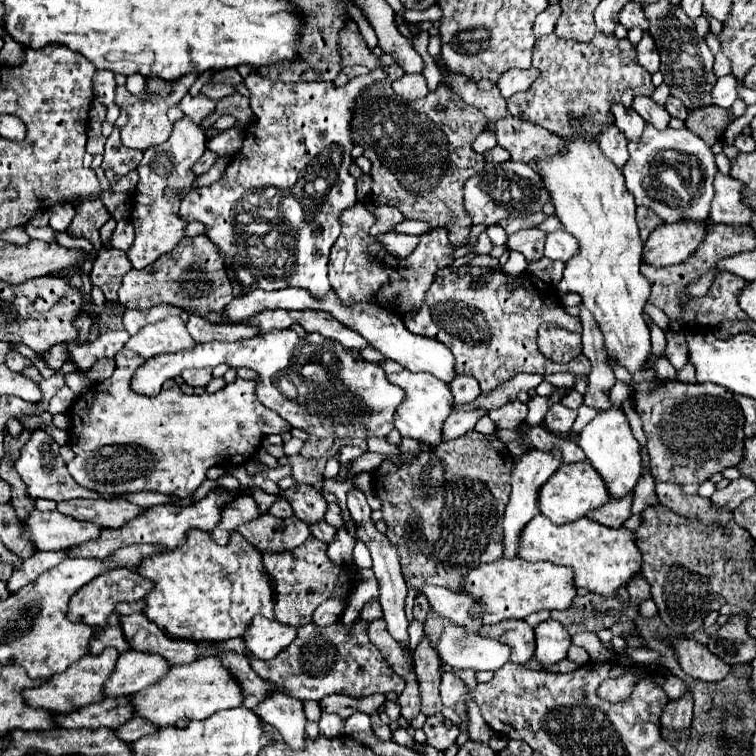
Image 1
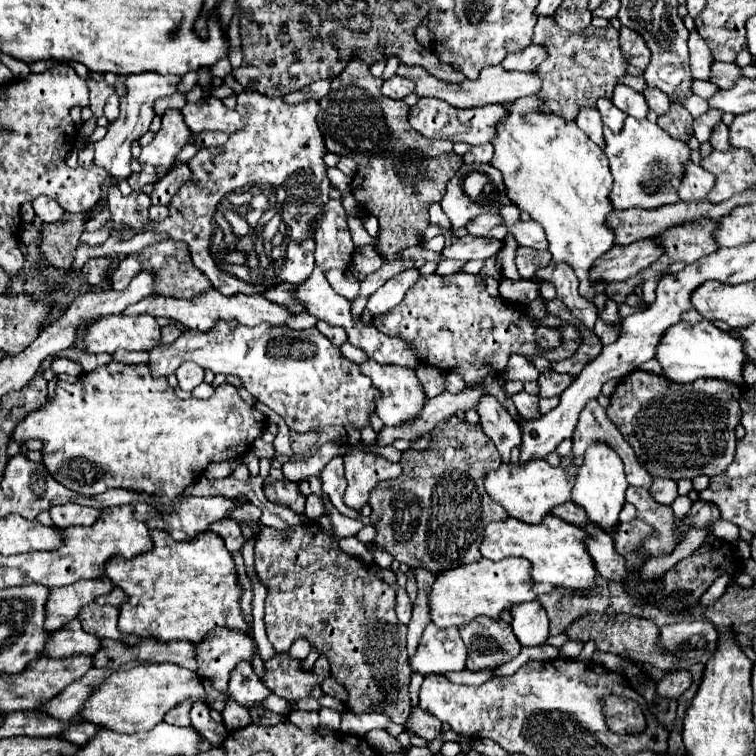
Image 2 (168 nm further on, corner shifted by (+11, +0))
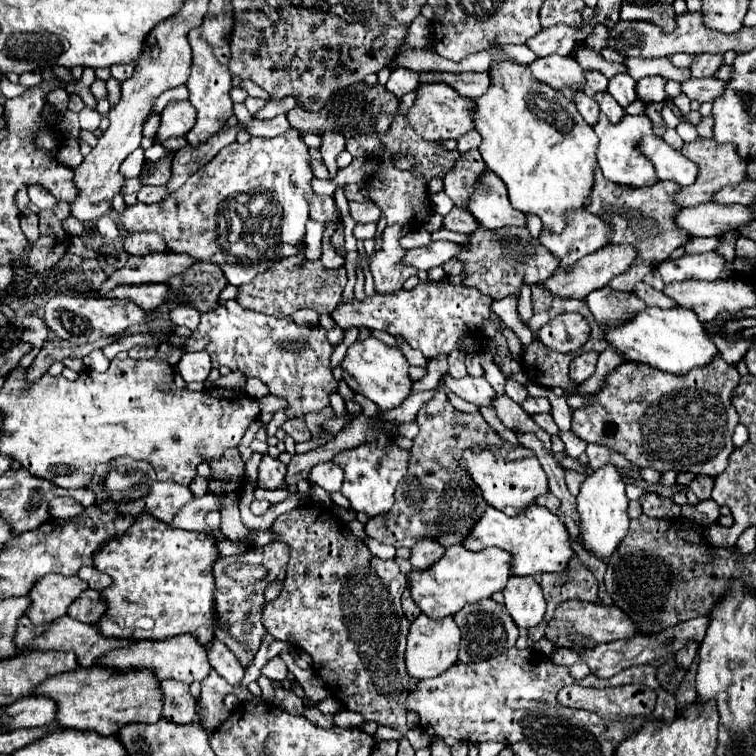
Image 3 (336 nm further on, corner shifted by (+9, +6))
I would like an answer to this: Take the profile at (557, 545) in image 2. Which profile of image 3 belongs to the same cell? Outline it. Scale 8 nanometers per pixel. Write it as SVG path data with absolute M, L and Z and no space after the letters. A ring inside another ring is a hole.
M530 505L524 513L514 517L508 517L494 507L486 507L482 519L478 519L478 523L464 537L462 547L468 551L482 551L486 547L498 547L508 551L512 555L512 575L538 575L548 571L558 573L574 555L564 523L558 519L558 515L546 511L540 505Z

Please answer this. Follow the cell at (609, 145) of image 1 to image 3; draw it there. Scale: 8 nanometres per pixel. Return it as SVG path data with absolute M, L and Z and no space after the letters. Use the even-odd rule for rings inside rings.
M576 91L574 103L576 103L576 109L580 111L580 115L584 117L584 121L586 121L588 125L592 125L594 119L598 119L598 115L600 115L598 103L594 103L594 99L588 97L584 91Z

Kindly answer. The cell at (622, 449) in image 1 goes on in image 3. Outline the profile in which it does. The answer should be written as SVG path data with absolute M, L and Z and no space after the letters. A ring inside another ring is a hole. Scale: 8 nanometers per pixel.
M604 465L596 469L590 477L584 479L580 493L578 493L578 515L580 515L580 533L578 543L596 559L608 561L608 557L614 553L614 549L620 545L620 541L628 533L628 497L626 497L626 485L622 481L620 469L614 465Z

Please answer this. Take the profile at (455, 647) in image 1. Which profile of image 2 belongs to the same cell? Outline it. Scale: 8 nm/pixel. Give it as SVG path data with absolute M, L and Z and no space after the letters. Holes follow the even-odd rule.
M430 623L424 629L416 655L410 659L410 665L416 673L432 675L446 671L462 671L466 667L468 649L458 633L458 627L440 629Z

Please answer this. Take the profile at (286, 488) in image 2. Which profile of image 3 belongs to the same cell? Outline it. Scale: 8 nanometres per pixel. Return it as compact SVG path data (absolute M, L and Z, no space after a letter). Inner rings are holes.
M264 455L262 463L258 467L258 487L262 487L262 489L286 489L284 475L286 475L286 465L270 455Z

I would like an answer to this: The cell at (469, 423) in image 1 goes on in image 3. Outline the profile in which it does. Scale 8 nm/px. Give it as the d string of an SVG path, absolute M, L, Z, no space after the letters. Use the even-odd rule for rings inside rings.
M332 461L314 465L312 471L310 471L310 477L308 477L310 483L320 485L326 491L340 491L342 479L344 479L342 469L338 469L338 465L334 465Z

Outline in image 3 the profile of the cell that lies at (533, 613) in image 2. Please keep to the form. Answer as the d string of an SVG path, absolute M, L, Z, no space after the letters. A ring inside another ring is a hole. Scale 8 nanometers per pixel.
M510 577L502 589L506 597L506 611L520 629L534 627L542 621L546 601L534 577Z

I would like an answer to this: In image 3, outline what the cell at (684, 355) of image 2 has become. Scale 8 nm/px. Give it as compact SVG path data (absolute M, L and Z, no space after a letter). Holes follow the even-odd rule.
M646 307L638 315L630 317L626 323L616 327L604 327L606 341L618 349L628 361L646 363L666 373L684 375L694 367L702 367L716 357L718 349L704 333L702 323L694 315L694 311L686 311L682 307L660 309L660 307Z

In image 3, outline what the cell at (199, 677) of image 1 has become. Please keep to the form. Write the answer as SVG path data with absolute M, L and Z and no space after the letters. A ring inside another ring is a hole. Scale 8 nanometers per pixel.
M76 667L74 671L54 675L42 681L34 695L50 697L56 703L56 723L64 729L94 731L102 737L116 735L120 727L132 721L156 723L162 719L162 691L160 683L154 679L152 671L126 671L110 673L100 667Z

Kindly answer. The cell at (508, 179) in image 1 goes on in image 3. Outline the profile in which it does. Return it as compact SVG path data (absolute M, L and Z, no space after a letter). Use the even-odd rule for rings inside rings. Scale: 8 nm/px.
M472 149L462 153L454 163L454 167L444 175L444 191L450 195L456 207L462 207L462 199L470 195L470 187L474 187L474 179L478 179L478 175L484 169L486 163L482 163L478 149Z

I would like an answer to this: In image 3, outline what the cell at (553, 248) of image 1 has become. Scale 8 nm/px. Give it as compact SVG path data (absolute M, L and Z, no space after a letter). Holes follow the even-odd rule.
M488 169L478 177L474 193L468 197L466 209L484 229L498 229L506 225L526 227L526 215L510 205L506 185Z

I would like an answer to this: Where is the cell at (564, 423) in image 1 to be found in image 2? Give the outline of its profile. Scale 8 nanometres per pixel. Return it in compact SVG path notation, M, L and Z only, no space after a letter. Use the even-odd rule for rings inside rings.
M520 391L520 393L512 395L512 401L524 419L538 419L540 417L538 395L528 395L526 391Z

